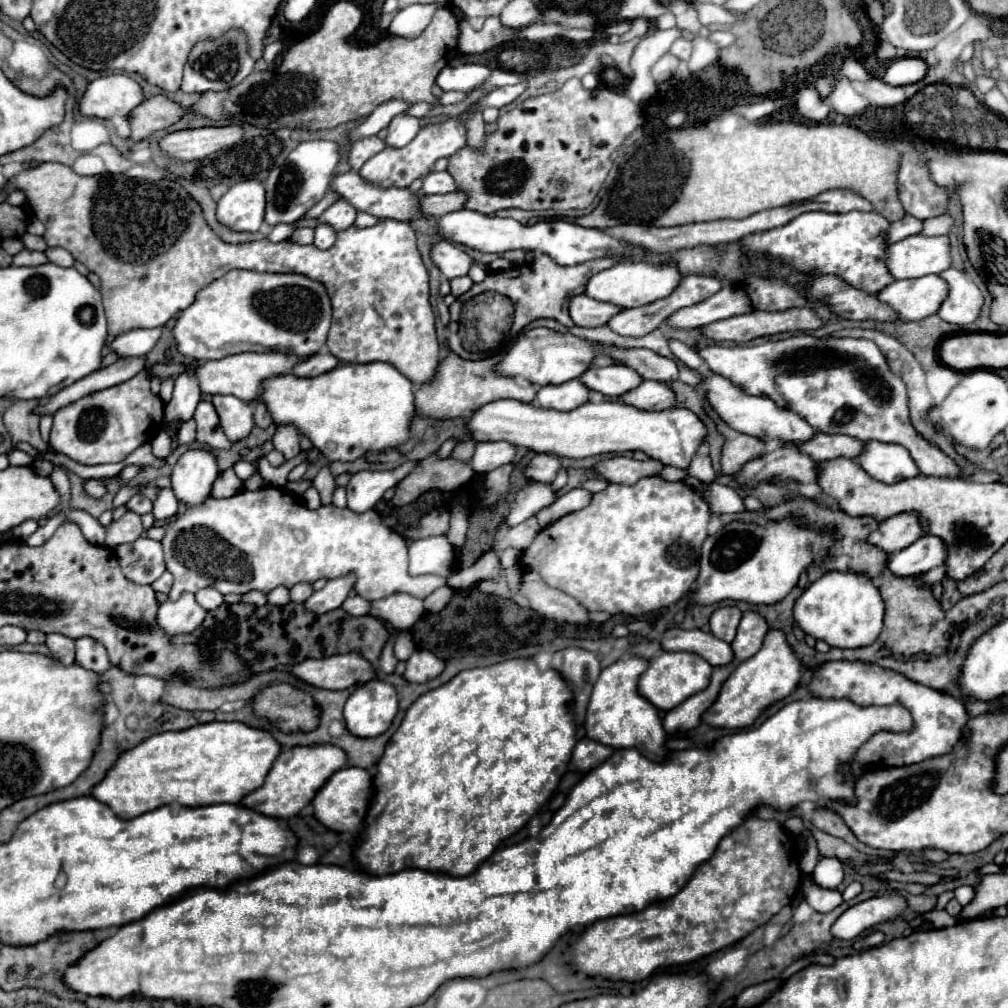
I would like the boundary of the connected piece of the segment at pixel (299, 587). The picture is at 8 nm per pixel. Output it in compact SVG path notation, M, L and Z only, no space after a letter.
M295 584L295 586L291 588L291 602L301 604L301 602L305 602L311 594L313 594L311 584Z

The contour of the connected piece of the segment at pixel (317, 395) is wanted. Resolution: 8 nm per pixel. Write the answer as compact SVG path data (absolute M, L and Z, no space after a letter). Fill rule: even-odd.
M389 362L345 364L315 378L299 378L293 372L277 374L261 382L261 394L249 404L263 402L277 426L293 426L307 436L325 456L327 464L313 478L321 494L321 504L329 504L335 482L329 464L335 460L351 462L369 450L385 450L409 438L413 418L413 384Z

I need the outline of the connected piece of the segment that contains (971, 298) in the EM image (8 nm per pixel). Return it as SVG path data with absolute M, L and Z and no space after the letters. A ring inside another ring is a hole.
M947 268L939 276L949 284L949 294L939 306L937 314L945 322L959 324L959 326L965 326L977 320L983 306L983 294L969 280L969 276L957 268Z

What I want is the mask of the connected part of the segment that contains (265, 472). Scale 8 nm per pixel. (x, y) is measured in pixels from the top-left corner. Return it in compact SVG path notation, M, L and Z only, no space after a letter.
M301 452L295 460L289 460L289 462L285 462L285 464L281 464L281 466L271 466L271 464L265 460L265 456L261 456L261 460L259 460L259 474L261 474L261 478L265 480L267 486L283 488L283 486L287 484L287 476L289 476L289 472L293 470L293 466L297 466L297 464L301 464L301 462L305 462L305 452Z

